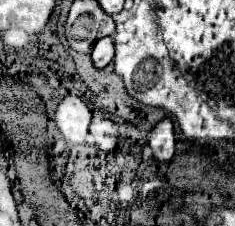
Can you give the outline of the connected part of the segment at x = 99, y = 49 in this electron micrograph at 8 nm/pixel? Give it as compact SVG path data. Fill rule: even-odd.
M112 37L100 39L100 43L96 43L94 51L92 51L94 65L96 67L106 67L108 63L112 63L112 57L114 57L114 41L112 41Z

